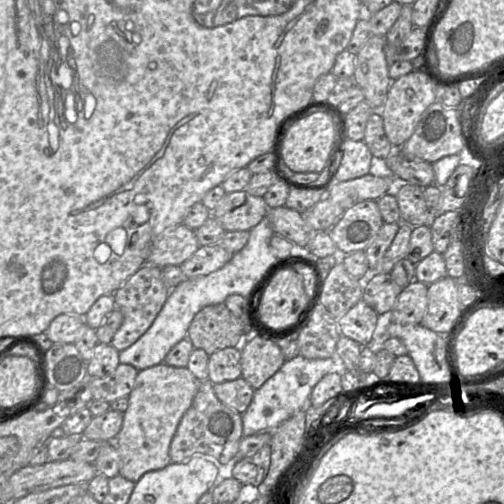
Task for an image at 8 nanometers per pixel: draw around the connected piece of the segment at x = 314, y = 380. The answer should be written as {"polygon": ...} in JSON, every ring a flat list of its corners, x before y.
{"polygon":[[301,355,285,360,281,368,260,388,242,415,243,436,251,436,260,431,274,431,281,423,299,410,304,410,315,385,328,373,340,369,336,357,307,359]]}

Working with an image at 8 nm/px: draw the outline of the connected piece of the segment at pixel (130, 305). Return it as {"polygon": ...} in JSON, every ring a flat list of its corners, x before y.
{"polygon":[[145,264,139,268,113,293,115,309,122,313,123,321,110,344,119,352,134,344,155,320,170,290,163,282,161,268,150,264]]}

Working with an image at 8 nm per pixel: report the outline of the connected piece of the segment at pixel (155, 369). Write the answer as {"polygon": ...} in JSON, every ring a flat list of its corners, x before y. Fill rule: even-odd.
{"polygon":[[164,362,138,372,128,396,128,408,123,413,122,427,114,439,122,477,136,483,145,473,163,469,171,463,170,444,200,382,187,367,172,367]]}

